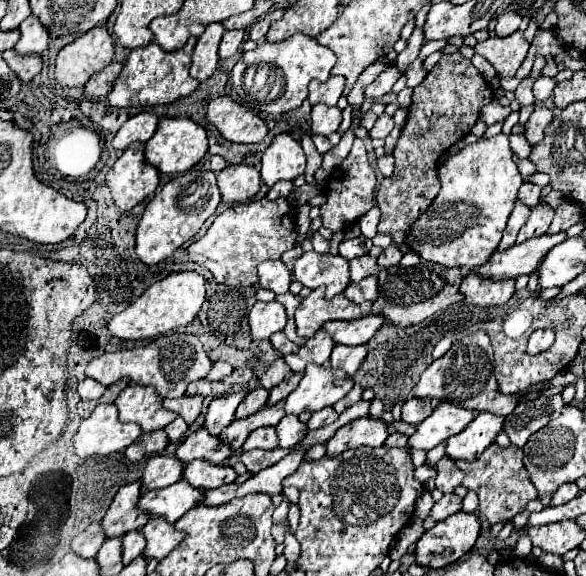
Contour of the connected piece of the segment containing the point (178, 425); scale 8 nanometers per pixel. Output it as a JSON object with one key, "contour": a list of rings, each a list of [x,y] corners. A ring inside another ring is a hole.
{"contour":[[[177,417],[173,423],[169,423],[169,425],[165,427],[165,431],[167,431],[167,435],[169,435],[171,441],[179,441],[179,439],[185,435],[187,427],[189,427],[189,425],[187,425],[181,417]]]}

